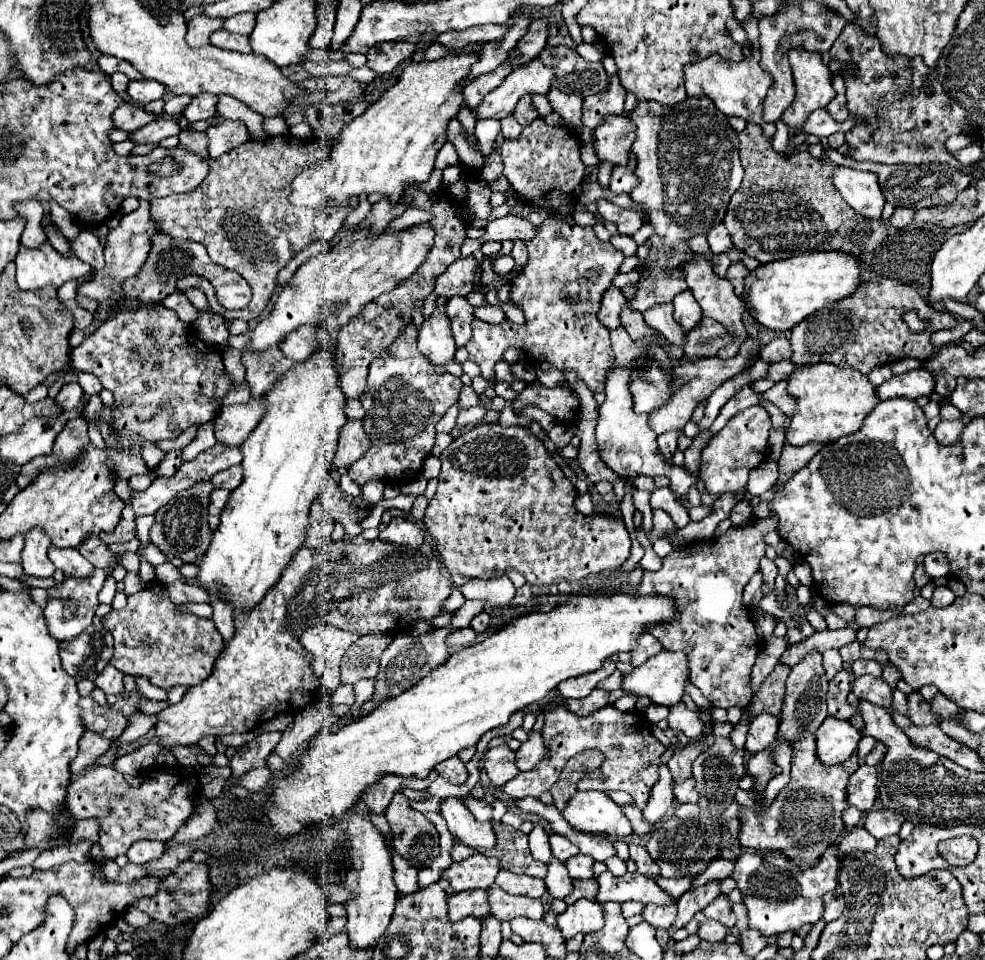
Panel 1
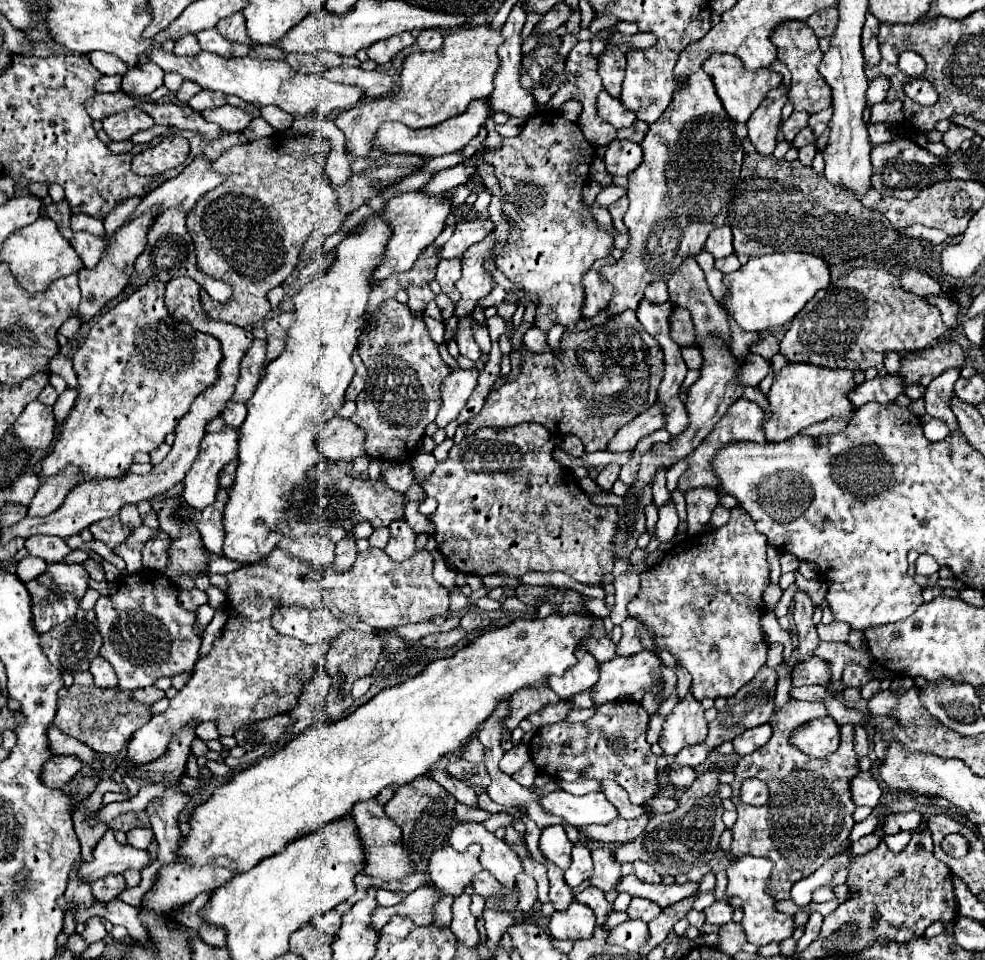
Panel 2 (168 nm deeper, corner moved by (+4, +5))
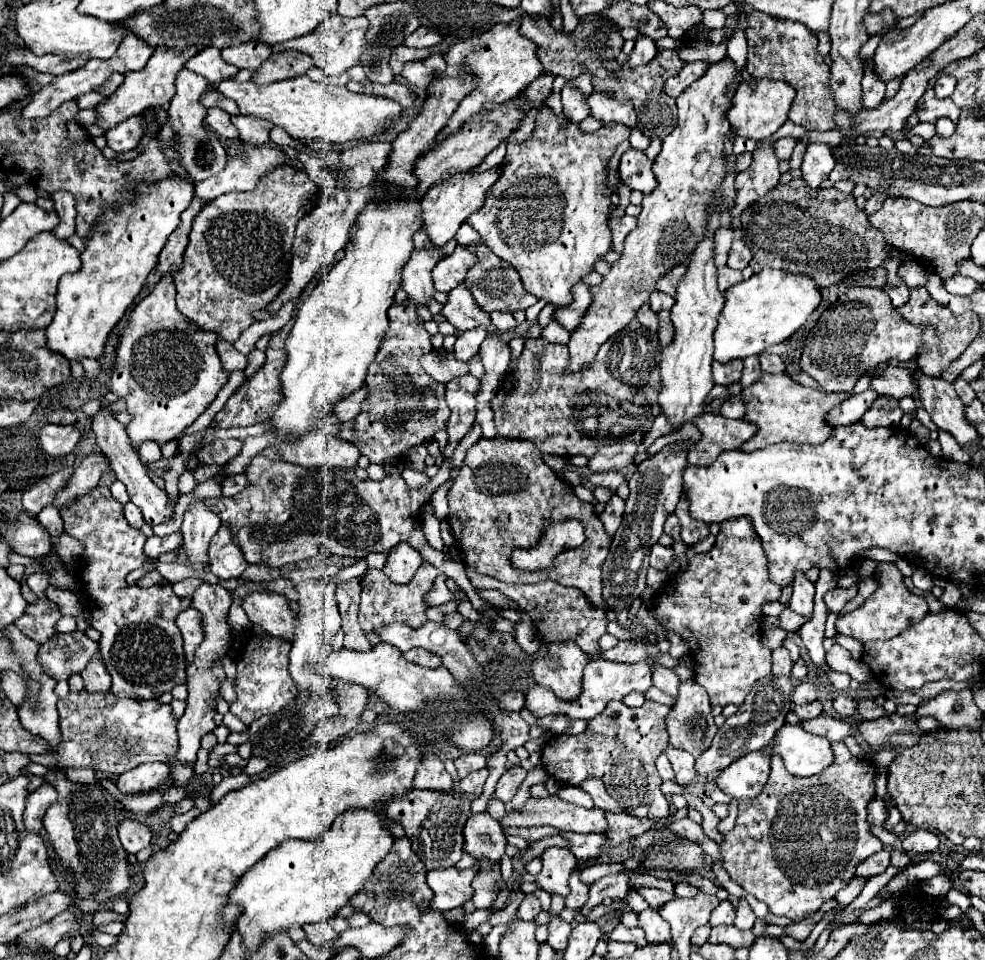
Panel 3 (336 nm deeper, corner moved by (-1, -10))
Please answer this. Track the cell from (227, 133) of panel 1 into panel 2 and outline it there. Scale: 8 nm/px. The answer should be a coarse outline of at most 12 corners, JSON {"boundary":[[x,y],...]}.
{"boundary":[[229,104],[205,110],[205,120],[221,130],[243,132],[253,120],[251,112]]}

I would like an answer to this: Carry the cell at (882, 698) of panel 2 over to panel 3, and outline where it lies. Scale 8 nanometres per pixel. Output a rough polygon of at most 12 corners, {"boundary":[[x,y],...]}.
{"boundary":[[872,699],[858,701],[862,719],[880,719],[886,715],[884,707]]}

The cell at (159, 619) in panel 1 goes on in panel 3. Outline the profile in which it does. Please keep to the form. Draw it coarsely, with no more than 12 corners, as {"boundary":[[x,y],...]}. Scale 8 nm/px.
{"boundary":[[106,485],[62,511],[86,545],[80,577],[112,693],[156,699],[186,683],[170,585],[144,565]]}

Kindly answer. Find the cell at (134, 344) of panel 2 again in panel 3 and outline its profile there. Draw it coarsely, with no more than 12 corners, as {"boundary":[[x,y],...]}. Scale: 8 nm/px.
{"boundary":[[162,279],[118,337],[130,445],[178,439],[228,375]]}

